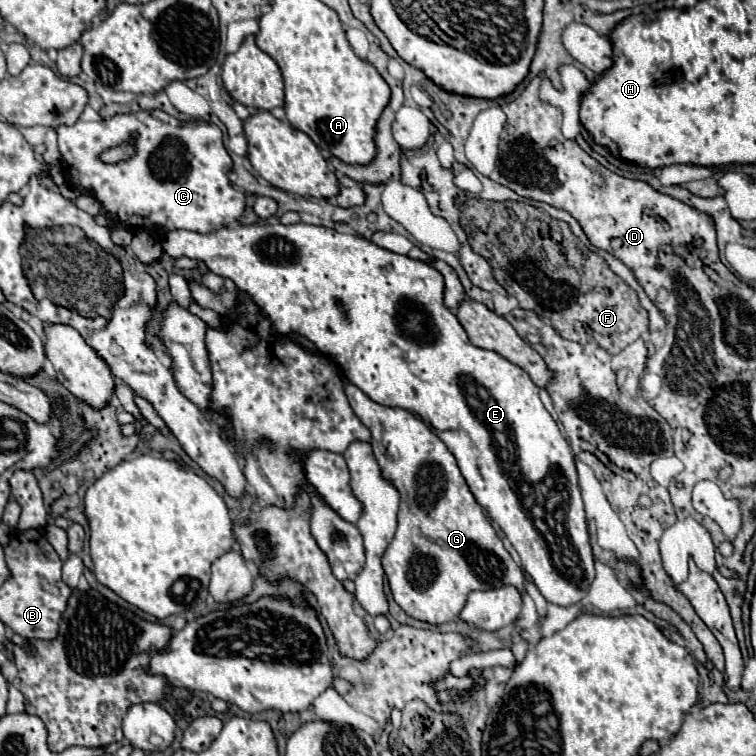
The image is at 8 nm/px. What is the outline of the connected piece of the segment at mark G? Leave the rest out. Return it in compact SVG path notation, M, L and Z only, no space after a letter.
M346 381L344 385L346 397L356 413L356 417L370 429L372 433L372 451L380 465L382 477L388 479L396 491L400 493L400 509L398 509L398 529L382 555L382 569L386 573L390 593L394 601L412 617L442 625L460 615L466 605L466 597L470 591L494 589L502 585L514 585L518 591L524 587L524 575L520 565L510 557L504 549L502 539L496 535L494 525L484 515L482 507L472 497L454 455L446 449L446 445L432 433L432 429L418 419L414 413L400 407L384 407L364 395L356 385Z

